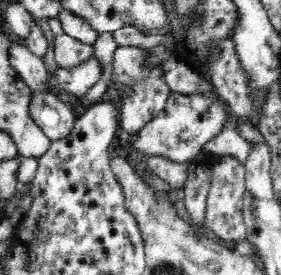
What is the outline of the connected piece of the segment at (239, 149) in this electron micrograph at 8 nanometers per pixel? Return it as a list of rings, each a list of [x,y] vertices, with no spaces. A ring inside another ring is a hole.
[[[231,111],[231,118],[227,121],[225,129],[205,143],[201,151],[207,155],[231,155],[244,164],[251,153],[251,146],[238,134],[238,129],[234,127],[235,118],[237,115]]]

